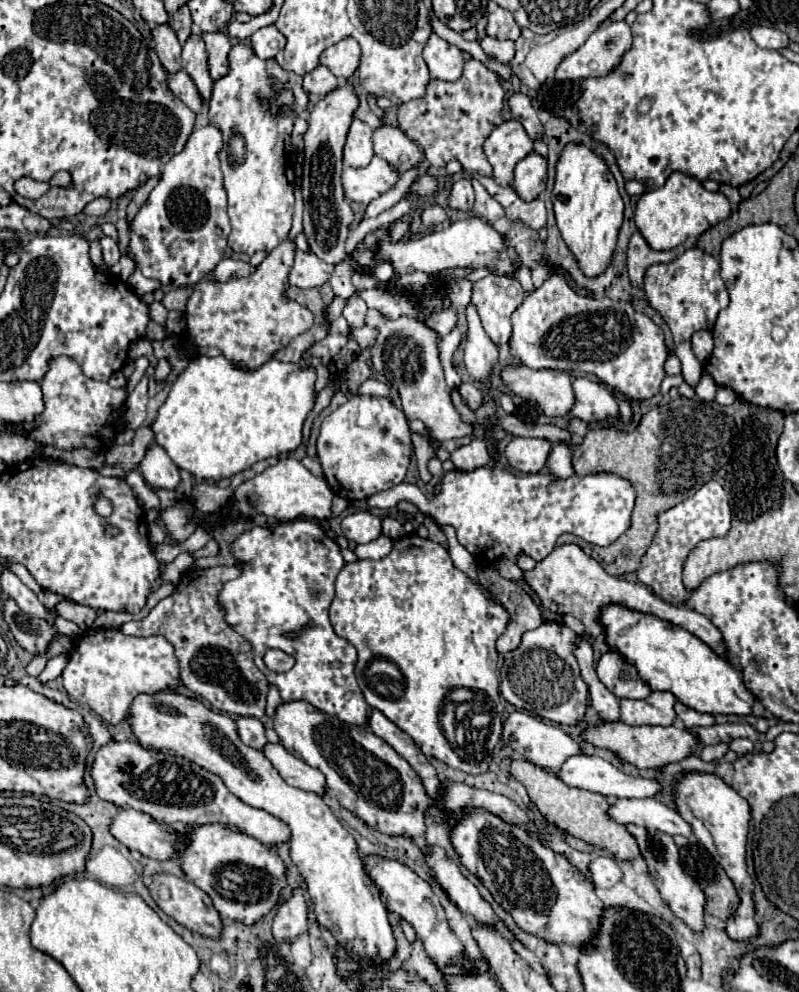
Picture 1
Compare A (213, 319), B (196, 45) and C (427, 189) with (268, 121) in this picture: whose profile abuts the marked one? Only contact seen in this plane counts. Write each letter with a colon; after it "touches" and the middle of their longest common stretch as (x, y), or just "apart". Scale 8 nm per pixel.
A: touches (277, 245)
B: touches (211, 92)
C: apart

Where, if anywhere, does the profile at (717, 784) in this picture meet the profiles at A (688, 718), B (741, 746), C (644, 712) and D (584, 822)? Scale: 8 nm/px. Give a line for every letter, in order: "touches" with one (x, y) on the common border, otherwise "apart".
A: apart
B: apart
C: apart
D: apart

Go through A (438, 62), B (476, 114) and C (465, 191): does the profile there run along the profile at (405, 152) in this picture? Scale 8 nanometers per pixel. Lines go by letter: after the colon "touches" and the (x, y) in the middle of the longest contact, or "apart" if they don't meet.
A: apart
B: touches (412, 141)
C: apart

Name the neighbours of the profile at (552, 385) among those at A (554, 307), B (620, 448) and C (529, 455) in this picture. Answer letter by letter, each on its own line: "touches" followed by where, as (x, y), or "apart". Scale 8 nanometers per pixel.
A: touches (542, 368)
B: apart
C: apart

